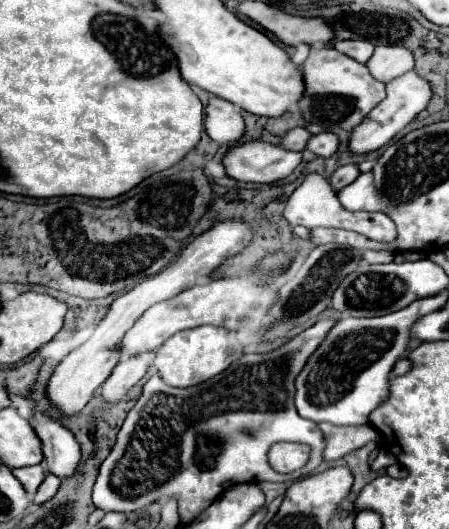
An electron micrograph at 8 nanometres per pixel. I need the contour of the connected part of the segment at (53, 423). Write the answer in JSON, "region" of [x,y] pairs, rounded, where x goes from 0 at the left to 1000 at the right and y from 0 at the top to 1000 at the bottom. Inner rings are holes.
{"region":[[[73,779],[69,794],[78,802],[78,817],[96,836],[100,881],[131,904],[158,900],[180,870],[176,839],[154,809],[140,805],[136,794],[122,794],[96,779]]]}

